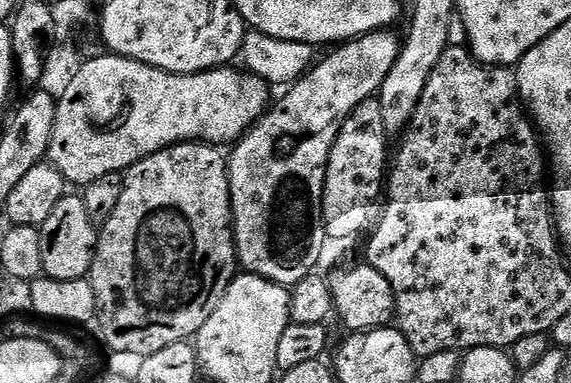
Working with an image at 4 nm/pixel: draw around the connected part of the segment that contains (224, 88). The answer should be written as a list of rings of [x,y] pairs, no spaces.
[[[104,53],[97,55],[94,59],[86,58],[81,64],[78,73],[72,78],[71,85],[63,93],[61,98],[57,99],[57,112],[55,113],[55,129],[51,133],[51,145],[49,146],[48,162],[56,167],[57,172],[65,179],[66,184],[73,185],[78,183],[78,188],[84,189],[89,183],[97,181],[99,177],[117,172],[124,173],[129,168],[134,167],[139,161],[143,161],[151,153],[162,151],[168,147],[174,147],[177,143],[187,143],[190,141],[204,141],[210,145],[222,145],[221,143],[236,144],[237,140],[265,114],[270,106],[269,91],[270,84],[258,75],[246,73],[244,70],[232,71],[232,66],[226,65],[216,67],[214,71],[201,71],[197,75],[168,75],[165,71],[160,71],[157,67],[152,67],[146,63],[140,63],[134,59],[128,59],[122,55]]]

